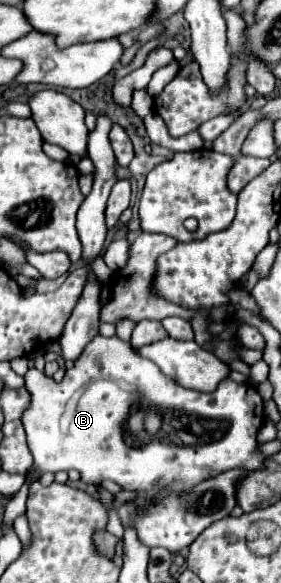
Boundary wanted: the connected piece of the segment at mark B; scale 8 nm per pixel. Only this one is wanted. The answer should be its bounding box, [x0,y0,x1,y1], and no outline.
[22,335,264,503]

